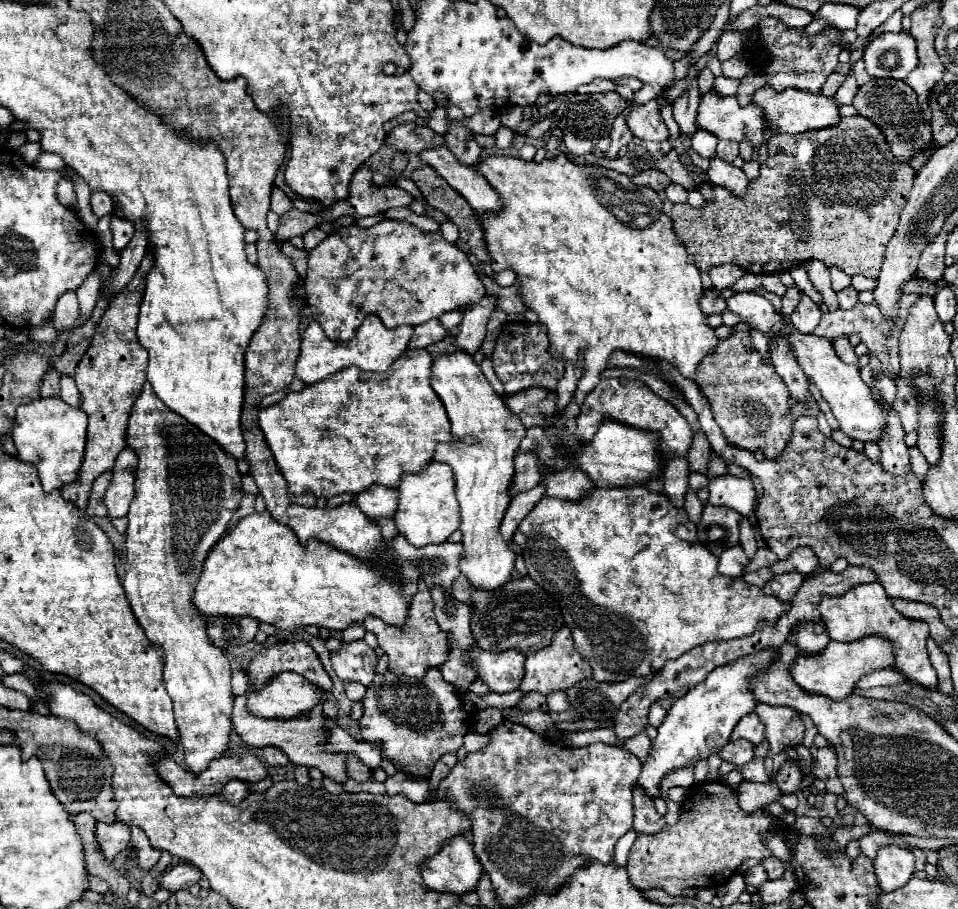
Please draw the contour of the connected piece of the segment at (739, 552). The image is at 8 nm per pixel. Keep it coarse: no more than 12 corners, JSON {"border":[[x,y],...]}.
{"border":[[742,546],[720,556],[718,572],[730,578],[744,576],[748,556]]}

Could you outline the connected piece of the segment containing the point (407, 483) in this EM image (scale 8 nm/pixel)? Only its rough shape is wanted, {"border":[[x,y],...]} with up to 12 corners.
{"border":[[432,462],[398,486],[398,532],[446,542],[460,526],[454,472]]}

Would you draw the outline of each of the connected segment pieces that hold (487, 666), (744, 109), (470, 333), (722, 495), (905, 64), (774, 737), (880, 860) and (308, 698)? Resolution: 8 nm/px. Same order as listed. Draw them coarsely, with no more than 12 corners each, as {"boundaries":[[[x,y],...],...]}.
{"boundaries":[[[472,648],[472,666],[492,692],[520,686],[526,656],[520,650]],[[702,96],[698,126],[716,138],[770,140],[760,106],[734,96]],[[486,294],[464,308],[456,346],[474,354],[496,310],[496,296]],[[724,474],[710,482],[710,504],[754,510],[752,480]],[[908,32],[880,34],[864,50],[872,78],[906,80],[918,66]],[[758,704],[770,758],[800,746],[804,722],[788,706]],[[880,846],[874,870],[880,890],[892,892],[914,874],[914,854]],[[282,672],[248,710],[260,718],[298,718],[324,700],[324,688]]]}

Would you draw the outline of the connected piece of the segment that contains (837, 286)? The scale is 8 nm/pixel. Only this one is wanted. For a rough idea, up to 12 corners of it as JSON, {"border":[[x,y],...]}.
{"border":[[830,268],[834,292],[850,284],[840,268]]}

